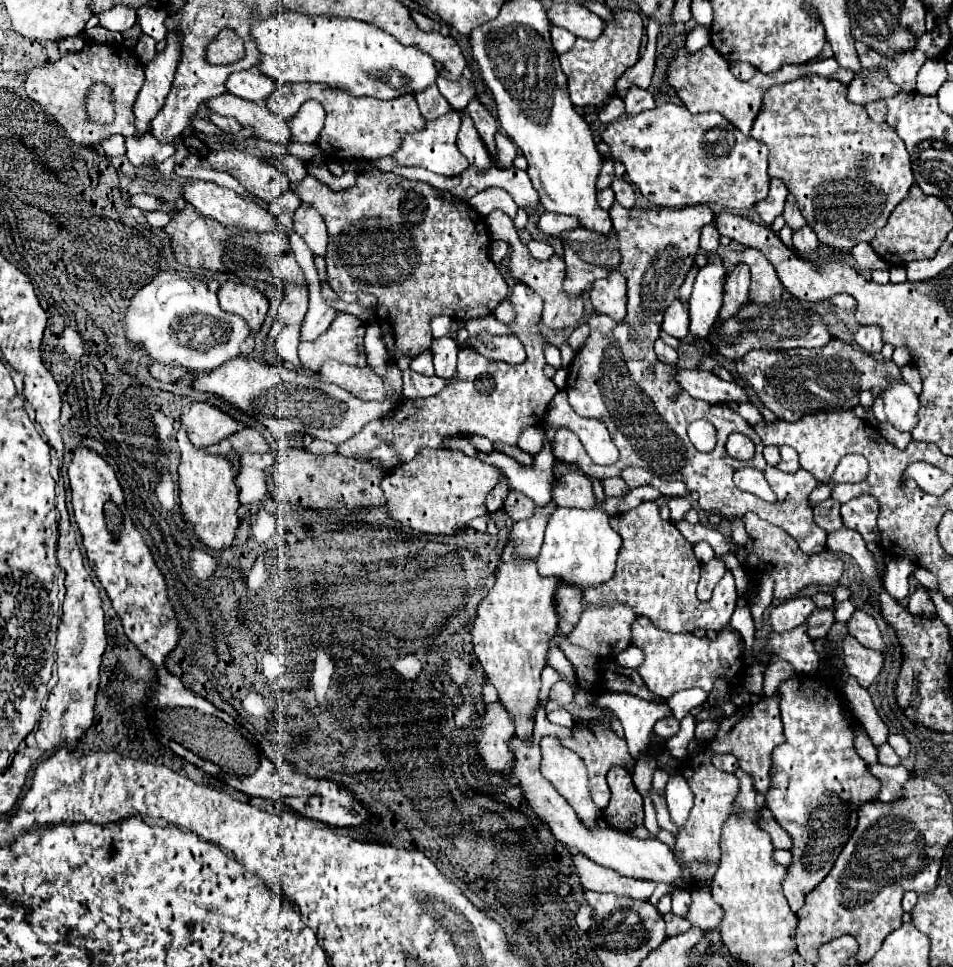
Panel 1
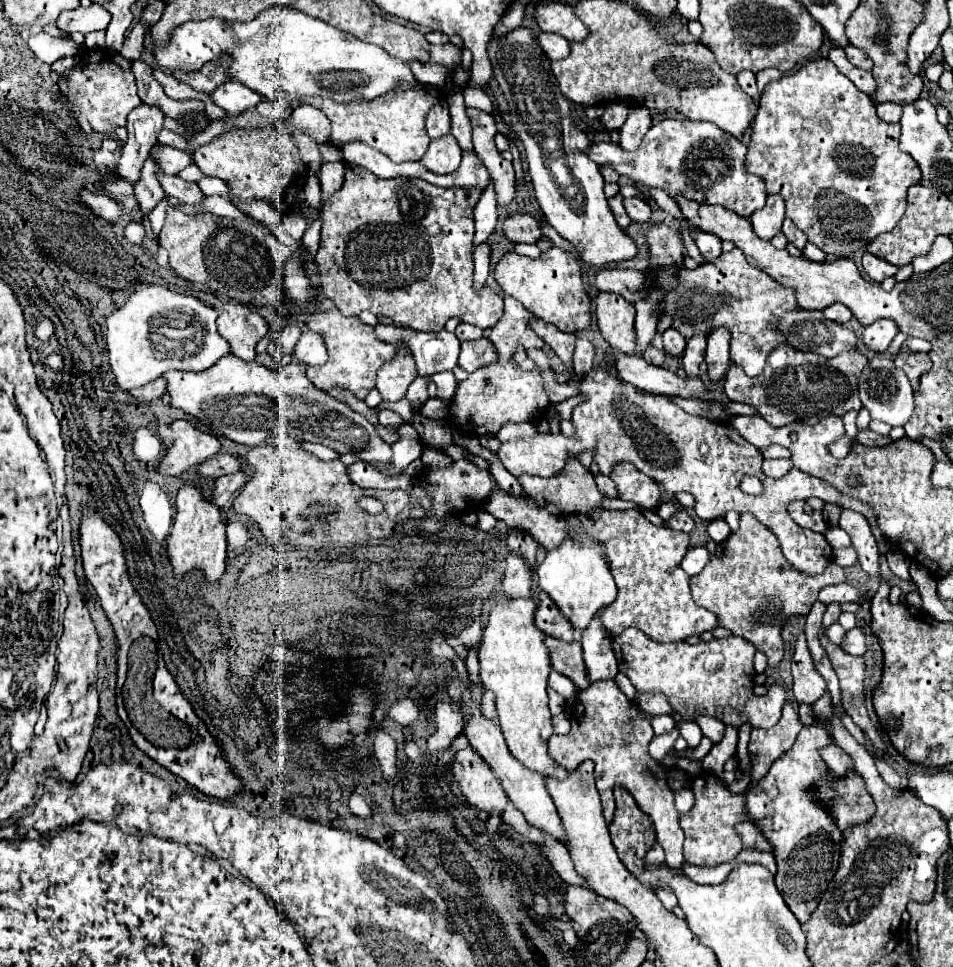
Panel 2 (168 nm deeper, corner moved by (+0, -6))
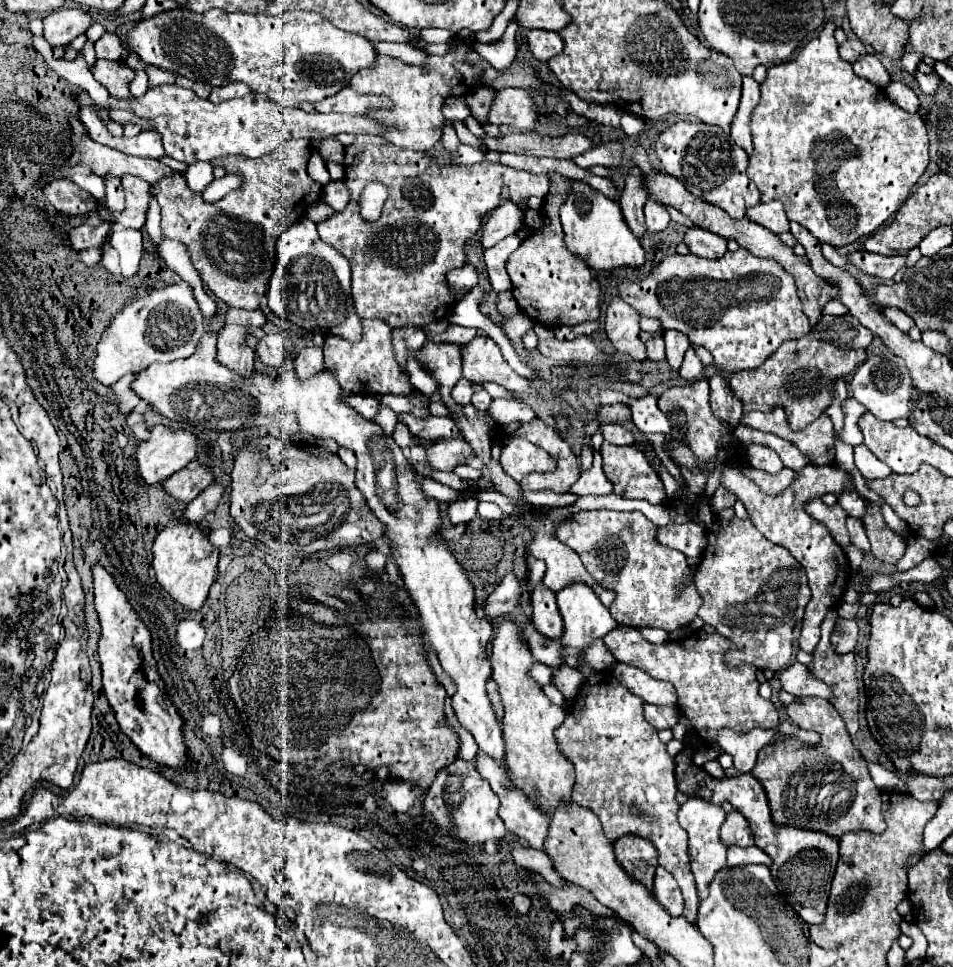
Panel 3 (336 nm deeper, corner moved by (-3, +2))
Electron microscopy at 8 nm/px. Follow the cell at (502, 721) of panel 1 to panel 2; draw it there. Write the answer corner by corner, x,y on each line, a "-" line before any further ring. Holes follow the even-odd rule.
471,746
455,754
451,770
471,806
485,810
487,814
503,814
507,804
505,790
495,772
489,770
489,764
485,764

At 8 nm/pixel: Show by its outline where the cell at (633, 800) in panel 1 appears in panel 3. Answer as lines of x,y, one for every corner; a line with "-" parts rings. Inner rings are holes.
622,836
614,842
614,854
618,864
640,884
654,894
654,872
658,866
658,852
646,838

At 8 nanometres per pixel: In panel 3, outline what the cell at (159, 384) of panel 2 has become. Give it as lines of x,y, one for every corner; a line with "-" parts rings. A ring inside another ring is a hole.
128,374
128,376
122,376
116,384
112,384
112,394
116,398
116,404
118,404
118,412
120,414
130,414
134,410
134,406
140,404
140,398
130,390
130,384
134,380
134,374

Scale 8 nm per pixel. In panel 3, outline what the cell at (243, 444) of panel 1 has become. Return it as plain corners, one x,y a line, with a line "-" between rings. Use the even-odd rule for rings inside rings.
190,464
180,472
176,472
174,476
170,476
168,480
164,480
162,488
178,504
188,504
210,484
212,484
212,474
208,472
208,468

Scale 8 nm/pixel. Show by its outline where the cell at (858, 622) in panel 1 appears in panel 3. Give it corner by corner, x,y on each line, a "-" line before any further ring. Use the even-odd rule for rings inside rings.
838,618
836,628
832,630
832,646
836,654
848,654
854,652
858,640
858,624
856,620

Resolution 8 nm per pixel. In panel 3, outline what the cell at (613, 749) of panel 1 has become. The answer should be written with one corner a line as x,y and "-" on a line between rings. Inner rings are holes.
602,672
594,678
586,680
580,686
580,694
574,700
574,706
566,720
556,728
556,742
560,744
560,752
568,762
574,764
576,770
576,782
572,790
572,802
582,804
584,808
592,810
604,828
604,834
610,842
616,842
620,836
634,834
648,838
656,850
658,850
658,864
666,868
678,882
682,896
684,896
684,918
688,922
696,922
696,908
698,908
698,894
694,876
690,870
690,858
688,858
688,834
678,824
676,812
676,780
674,780
674,768
676,762
666,752
666,744
660,742
658,730
652,728
652,724
646,722
642,714
644,700
630,694
612,674

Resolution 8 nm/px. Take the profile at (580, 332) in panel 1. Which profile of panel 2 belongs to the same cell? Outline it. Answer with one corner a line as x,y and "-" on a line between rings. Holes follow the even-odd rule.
531,318
529,326
557,352
557,356
563,360
563,364
567,366
571,378
577,378
571,362
573,362
573,352
575,349
576,336
575,334
563,333
558,330
553,324
547,324
543,322
541,318

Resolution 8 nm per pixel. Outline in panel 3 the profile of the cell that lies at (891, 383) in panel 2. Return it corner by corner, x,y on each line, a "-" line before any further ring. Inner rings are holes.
886,352
886,354
874,354
856,368
852,380
850,380
850,392
852,398
858,400
862,406
866,406
868,412
872,412
882,422
892,422
898,418
908,418
912,412
912,382
910,372
898,356

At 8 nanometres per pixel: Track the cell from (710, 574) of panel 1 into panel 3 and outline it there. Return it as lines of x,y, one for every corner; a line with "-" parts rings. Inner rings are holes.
736,516
730,520
716,520
708,528
708,548
704,550
700,564
694,570
694,584
702,598
698,616
736,646
736,656
732,656
732,646
726,652
724,664
728,664
728,668
752,664
760,670
770,668
780,672
788,666
792,656
792,630
796,622
802,620
804,608
812,594
808,592
806,572
786,548
768,542
750,520
740,520

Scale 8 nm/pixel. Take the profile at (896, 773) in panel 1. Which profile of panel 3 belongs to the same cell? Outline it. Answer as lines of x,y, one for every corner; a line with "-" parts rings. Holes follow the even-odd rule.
802,696
796,702
786,704
784,710
802,730
818,732
820,744
810,746
796,736
786,736
758,752
758,762
750,774
756,776
766,790
772,822
824,832
836,840
850,830
884,832
886,822
880,814
882,792
874,786
866,760
854,748
834,706
824,698

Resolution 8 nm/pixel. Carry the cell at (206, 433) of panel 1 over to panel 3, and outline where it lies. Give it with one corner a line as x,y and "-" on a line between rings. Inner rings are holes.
154,426
150,428
150,438
140,442
136,448
136,464
138,464
138,478
144,484
160,484
170,478
174,472
182,470
196,458
196,436
186,430
170,430
168,426

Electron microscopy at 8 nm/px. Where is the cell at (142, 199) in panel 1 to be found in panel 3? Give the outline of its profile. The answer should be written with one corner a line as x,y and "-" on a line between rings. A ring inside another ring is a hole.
52,180
50,186
44,186
46,200
64,216
86,214
96,208
94,198
76,186
72,180

